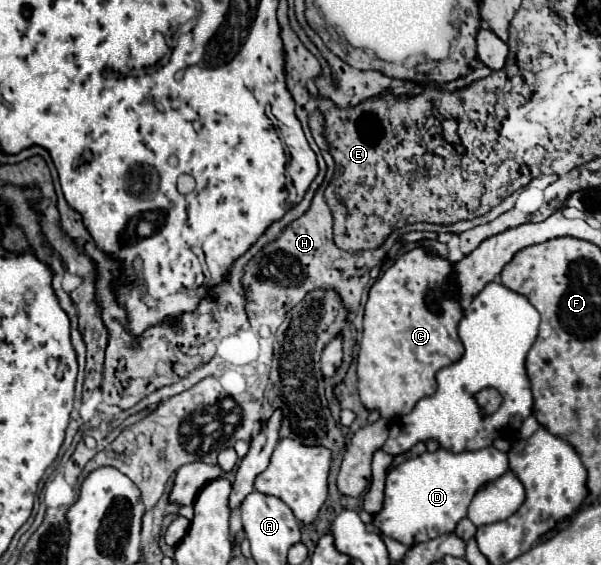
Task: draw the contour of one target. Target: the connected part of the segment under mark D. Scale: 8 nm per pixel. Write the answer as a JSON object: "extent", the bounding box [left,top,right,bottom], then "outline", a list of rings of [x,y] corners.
{"extent":[373,447,507,547],"outline":[[[485,447],[473,453],[465,451],[457,455],[443,449],[437,449],[435,453],[423,453],[389,471],[385,503],[379,519],[373,515],[373,525],[385,537],[409,547],[413,543],[427,541],[427,537],[433,539],[443,533],[451,533],[467,515],[467,507],[473,495],[489,481],[501,477],[507,469],[507,455],[495,447]]]}

